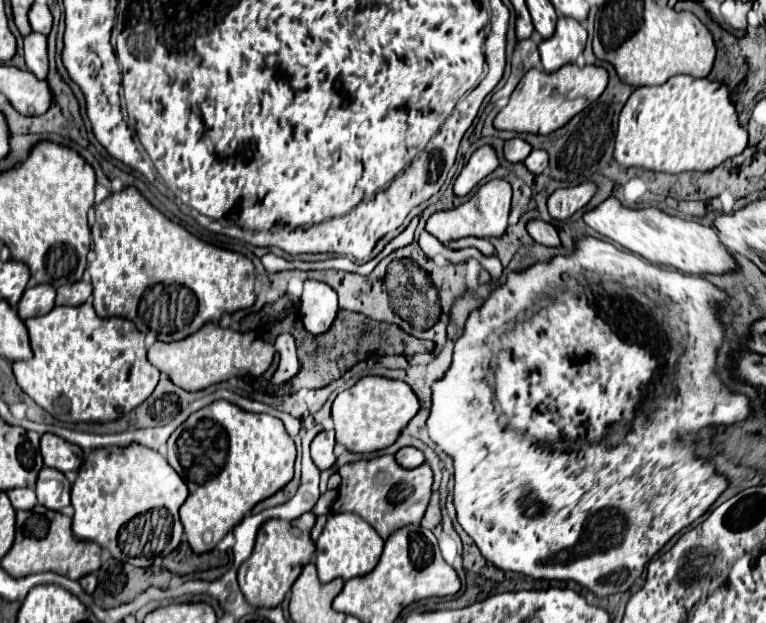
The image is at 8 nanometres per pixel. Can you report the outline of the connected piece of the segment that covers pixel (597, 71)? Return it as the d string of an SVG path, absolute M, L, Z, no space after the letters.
M569 63L557 69L555 73L545 73L543 69L531 69L519 81L517 89L511 95L509 105L499 111L493 125L499 131L541 133L541 135L553 133L561 129L565 123L569 123L577 113L581 113L593 101L597 101L597 97L601 97L605 85L609 83L607 79L609 73L599 65L577 67L575 63Z

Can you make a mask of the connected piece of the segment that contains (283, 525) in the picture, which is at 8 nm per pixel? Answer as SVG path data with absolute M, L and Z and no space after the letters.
M305 513L293 521L269 519L261 525L251 557L239 567L239 587L251 605L277 607L285 599L287 591L315 553L315 543L311 541L313 525L315 517L311 513Z

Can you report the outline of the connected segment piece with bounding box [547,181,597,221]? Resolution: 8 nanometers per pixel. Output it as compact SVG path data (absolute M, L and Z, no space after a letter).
M591 181L575 187L567 187L567 189L557 189L547 201L549 213L553 215L553 219L563 221L571 217L575 211L583 209L589 203L589 199L593 199L595 193L597 193L597 185Z

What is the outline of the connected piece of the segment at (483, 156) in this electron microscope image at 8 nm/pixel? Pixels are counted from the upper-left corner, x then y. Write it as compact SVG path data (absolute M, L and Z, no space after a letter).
M491 145L479 147L479 149L471 155L471 159L469 159L469 163L463 167L463 171L459 173L459 177L457 177L457 181L455 181L455 187L453 187L455 195L467 195L467 193L471 193L471 189L473 189L481 179L485 179L489 173L493 173L497 167L499 167L499 157L497 157L495 149L493 149Z

